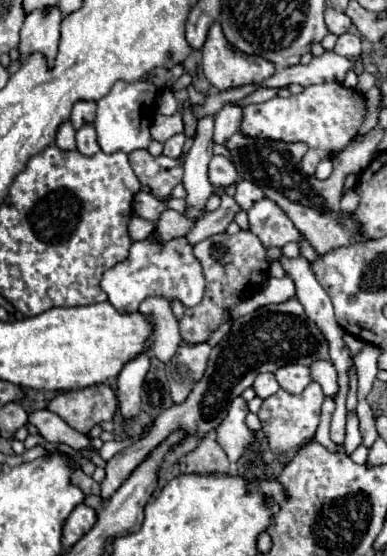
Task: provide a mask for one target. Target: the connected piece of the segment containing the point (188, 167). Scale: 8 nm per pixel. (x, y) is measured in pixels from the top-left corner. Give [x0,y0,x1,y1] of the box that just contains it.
[182,117,216,221]

